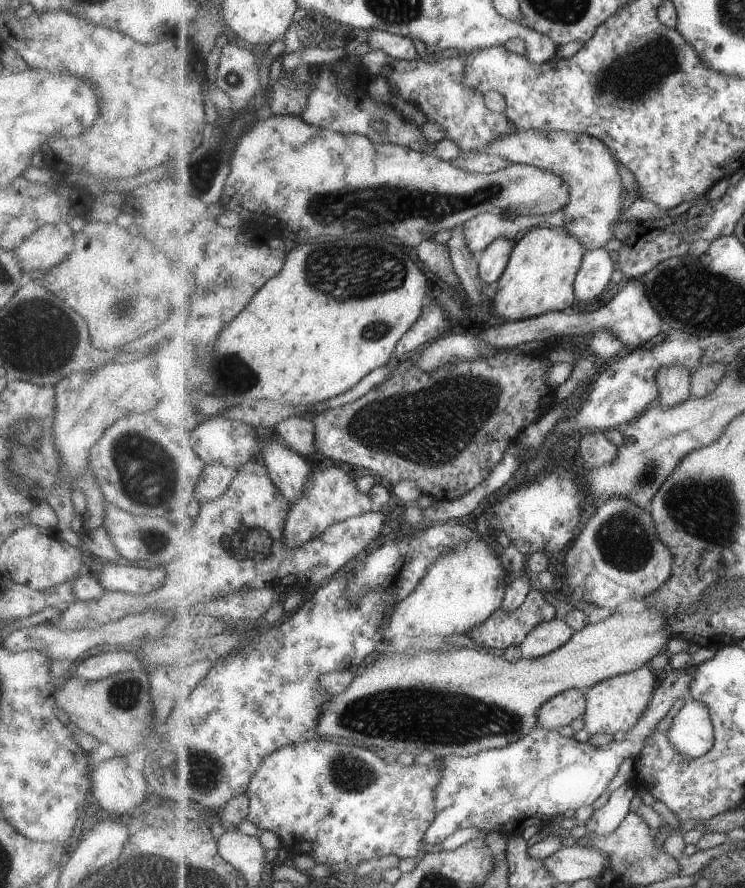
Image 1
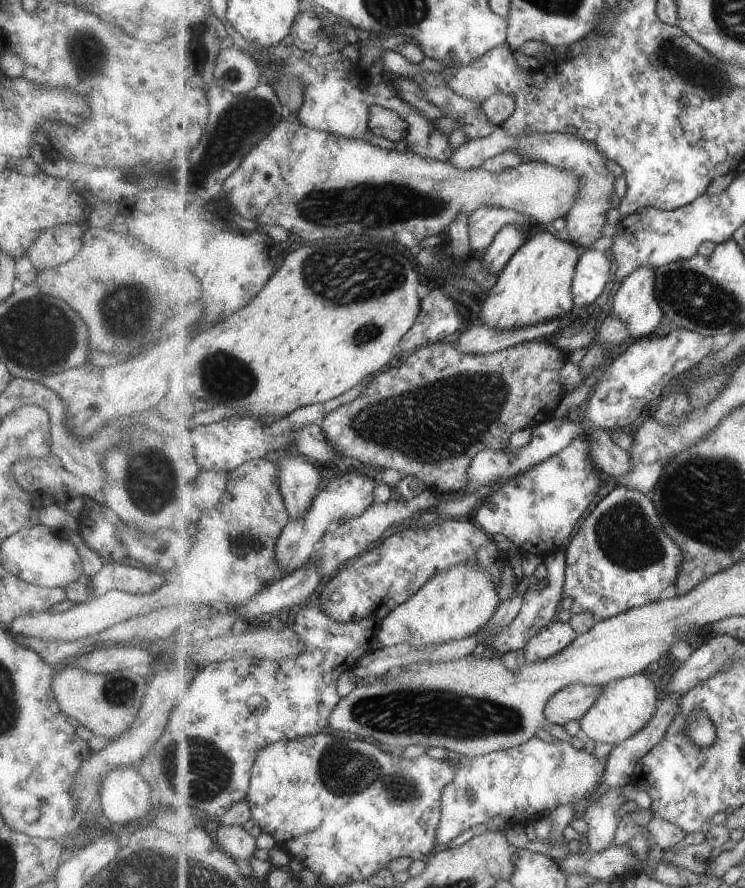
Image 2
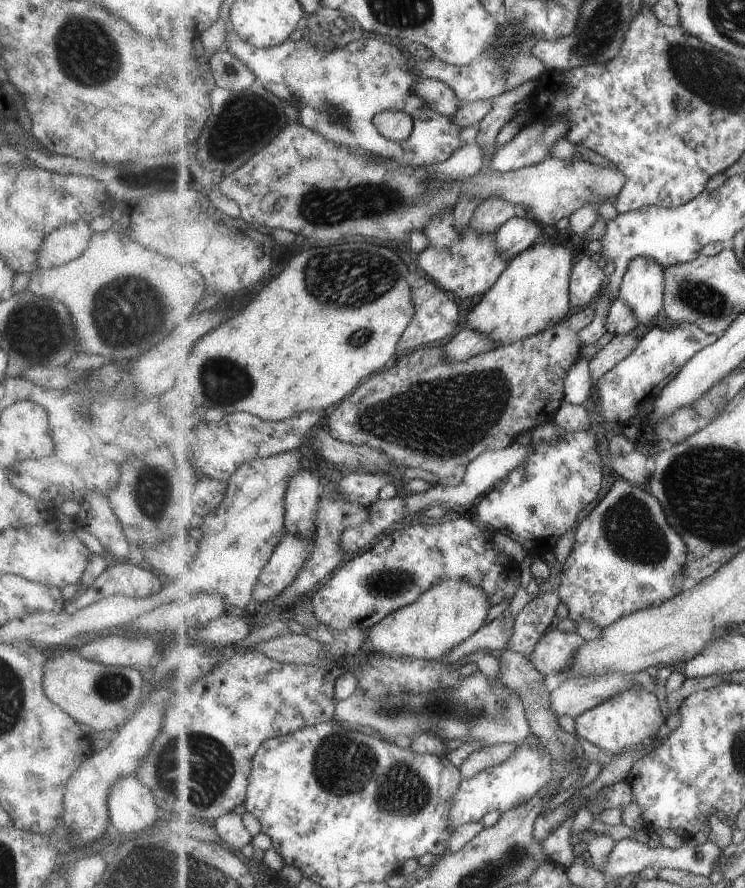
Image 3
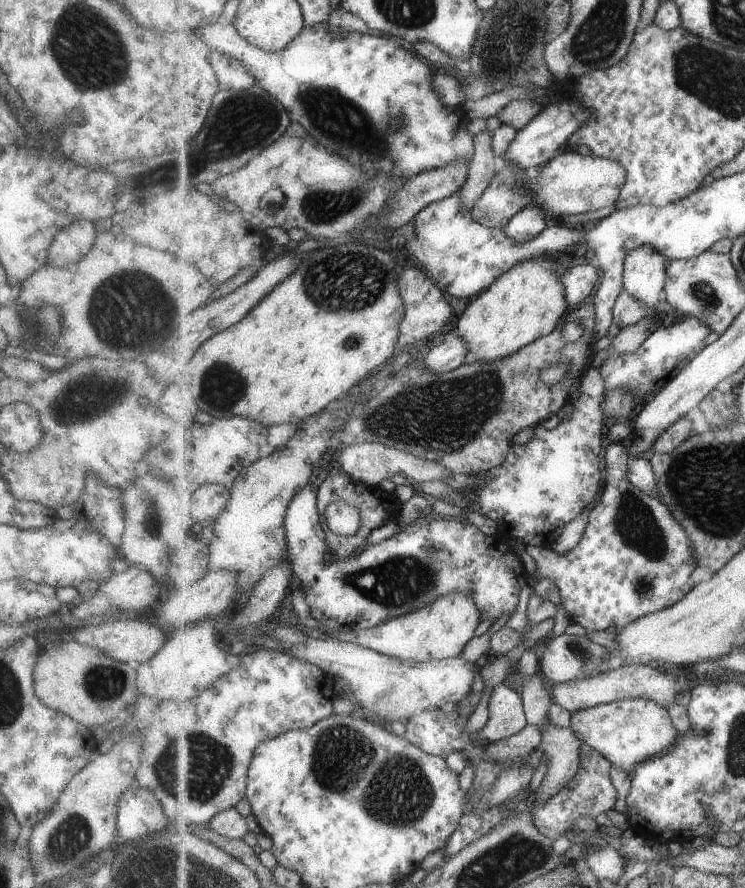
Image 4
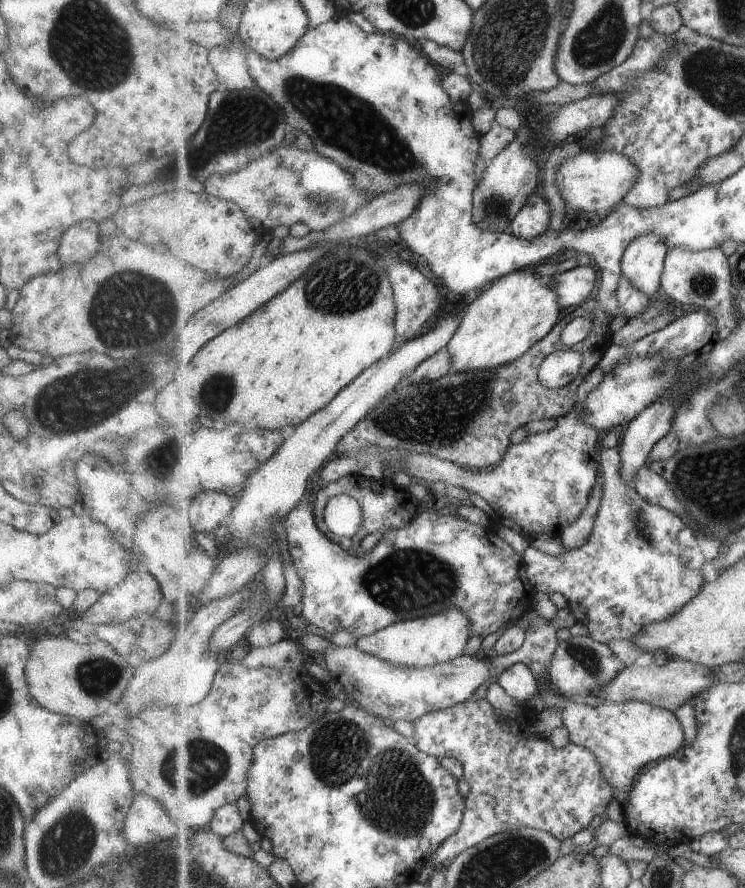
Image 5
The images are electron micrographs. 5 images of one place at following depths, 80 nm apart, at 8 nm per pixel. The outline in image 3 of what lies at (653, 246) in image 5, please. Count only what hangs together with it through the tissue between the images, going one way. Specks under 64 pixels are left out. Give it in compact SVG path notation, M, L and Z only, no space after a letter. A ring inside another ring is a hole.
M649 257L634 258L622 280L619 299L623 299L635 311L640 322L639 327L654 326L655 317L664 309L665 293L666 267Z

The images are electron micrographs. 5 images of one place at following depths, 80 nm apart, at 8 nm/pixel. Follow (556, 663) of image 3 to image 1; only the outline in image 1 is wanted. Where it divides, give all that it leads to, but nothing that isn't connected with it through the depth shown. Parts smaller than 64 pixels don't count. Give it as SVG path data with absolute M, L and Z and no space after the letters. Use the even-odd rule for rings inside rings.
M563 619L538 624L520 644L525 659L536 659L555 652L574 637L576 630Z

